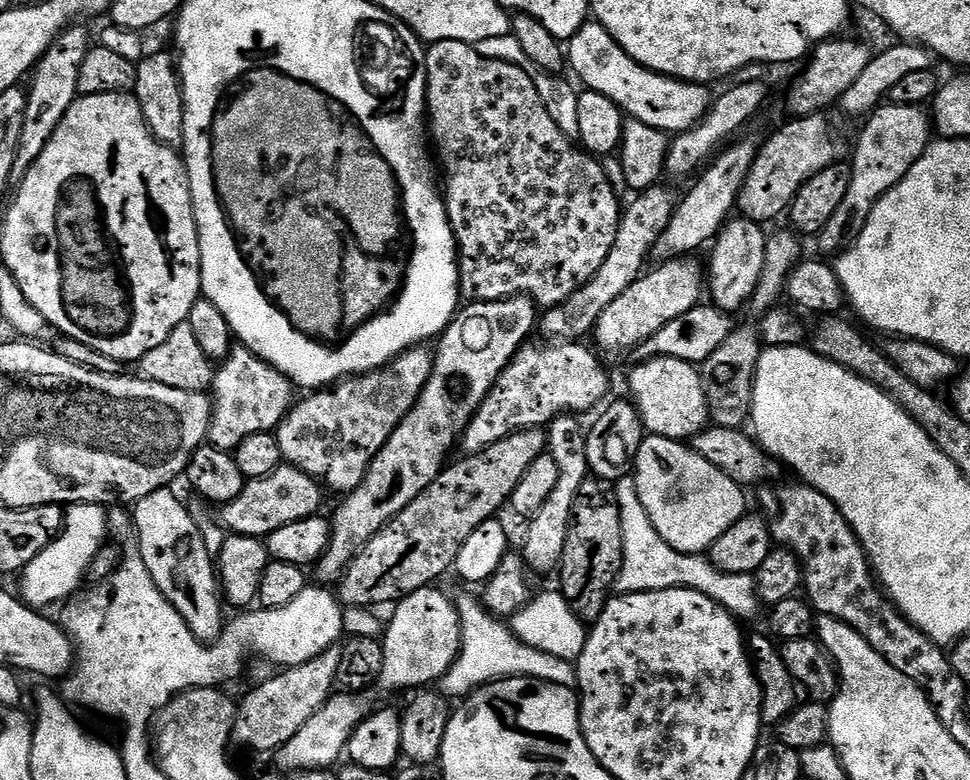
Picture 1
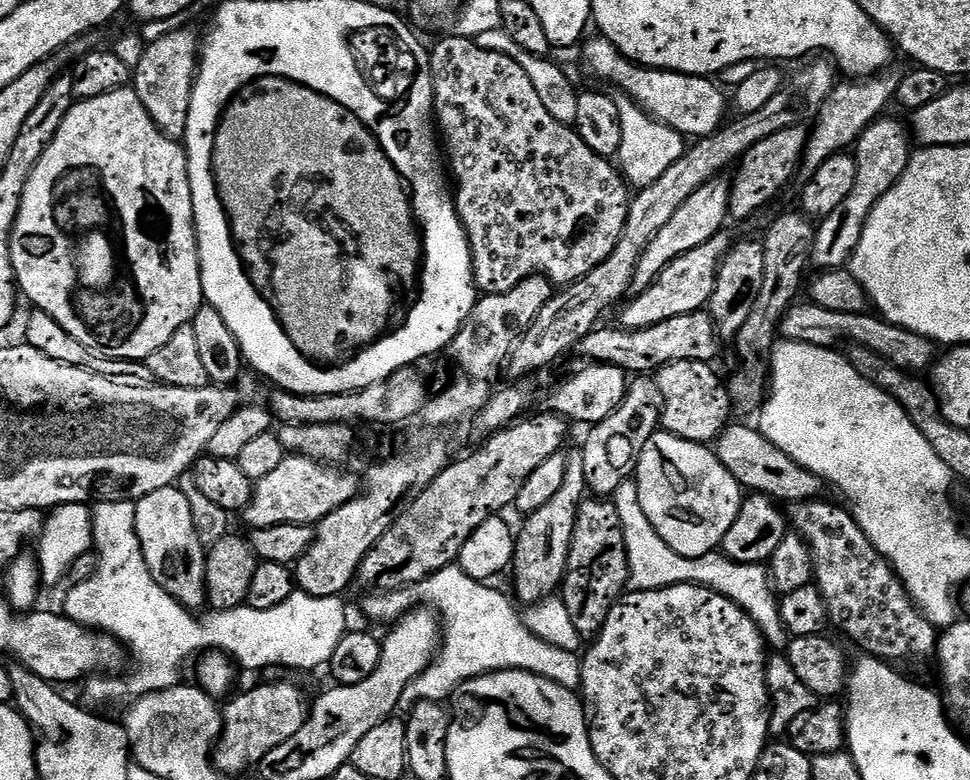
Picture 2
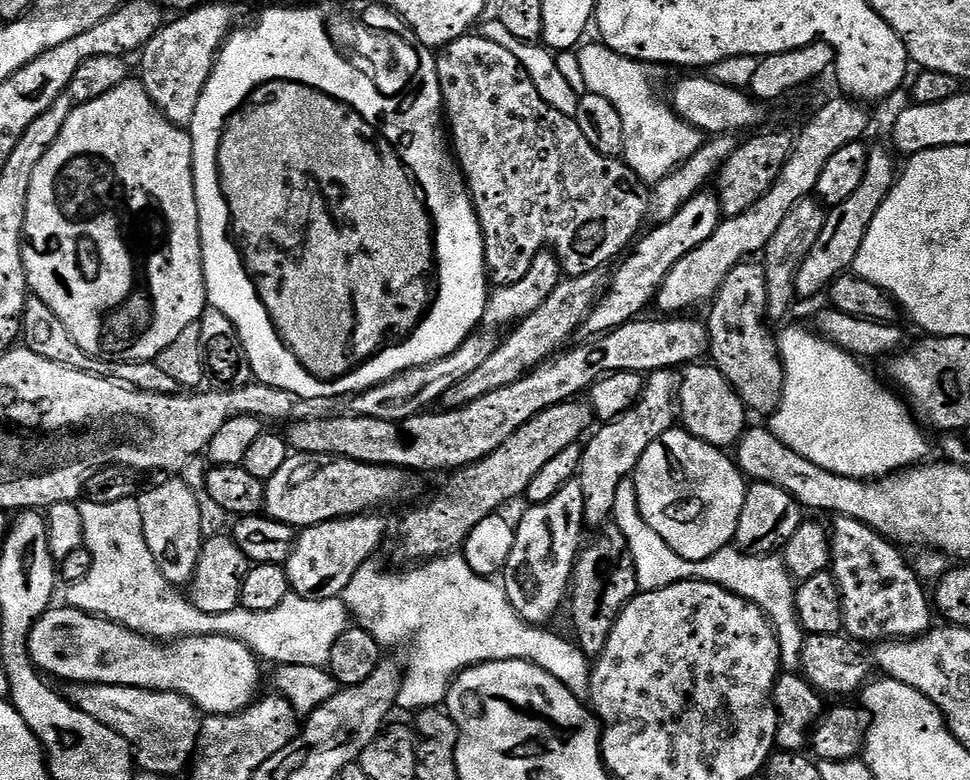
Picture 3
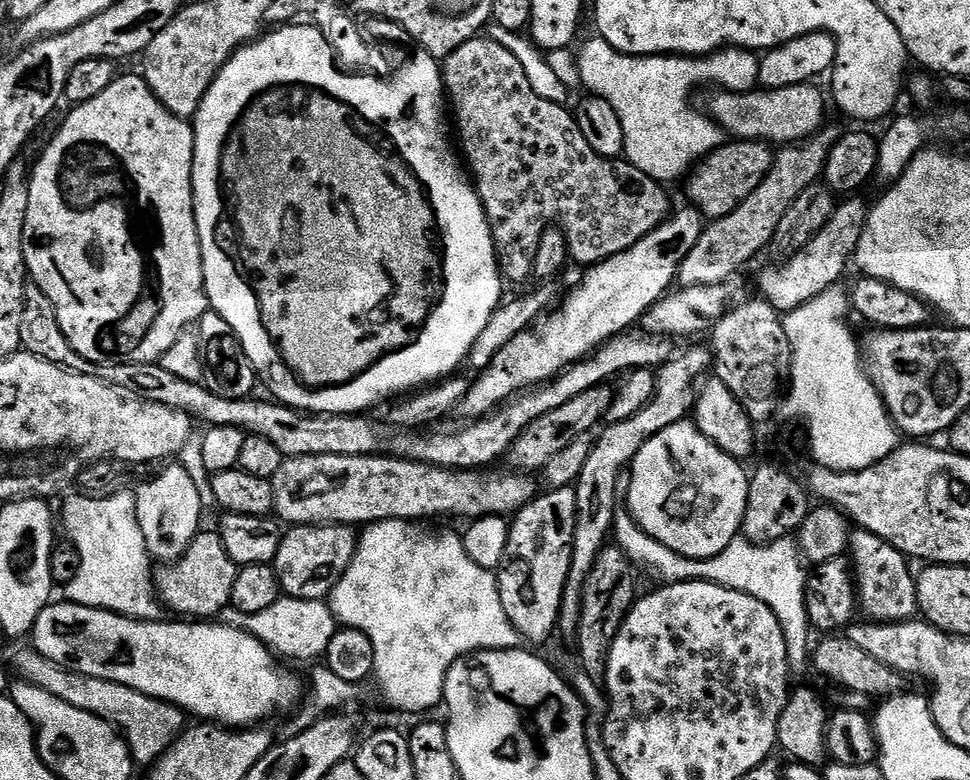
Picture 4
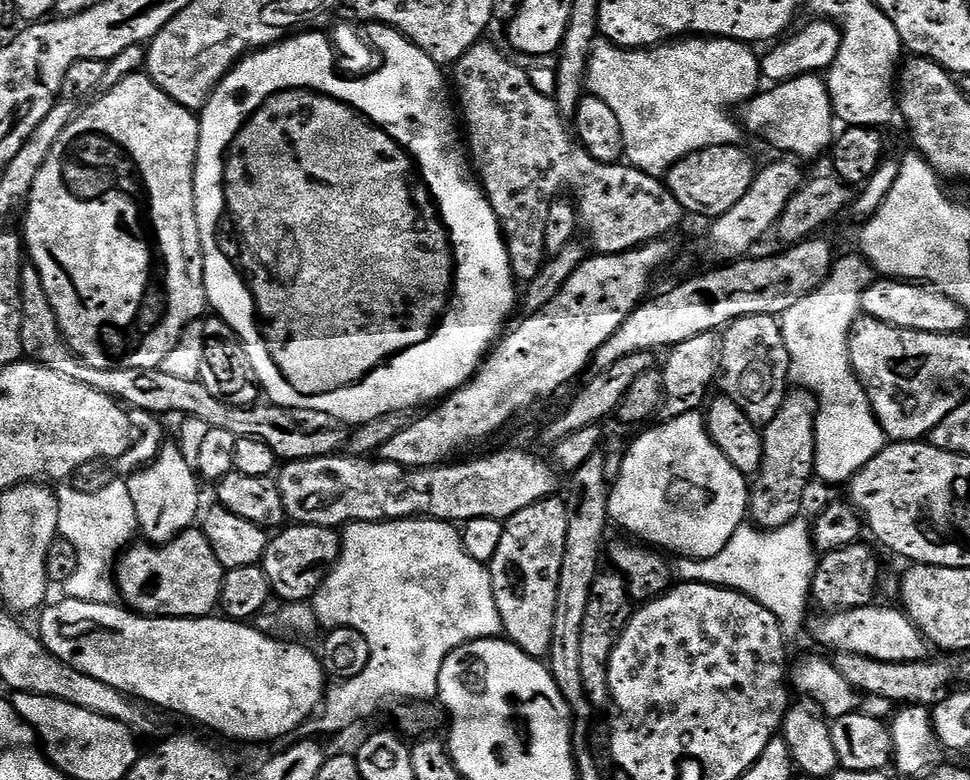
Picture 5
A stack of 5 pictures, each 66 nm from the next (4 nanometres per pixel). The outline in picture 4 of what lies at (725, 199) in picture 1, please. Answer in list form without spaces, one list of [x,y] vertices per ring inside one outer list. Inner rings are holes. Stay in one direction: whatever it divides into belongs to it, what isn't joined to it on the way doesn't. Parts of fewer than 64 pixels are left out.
[[[684,206],[681,212],[673,211],[659,228],[646,234],[636,245],[606,258],[601,264],[589,267],[584,272],[586,274],[581,278],[580,285],[565,298],[564,305],[562,300],[559,307],[545,315],[535,327],[506,342],[506,346],[502,346],[502,350],[492,359],[492,365],[472,380],[466,398],[462,398],[460,403],[459,415],[468,416],[464,418],[488,416],[505,400],[511,400],[513,396],[535,388],[538,384],[548,383],[559,372],[563,372],[574,362],[583,360],[612,337],[627,333],[631,324],[639,325],[647,312],[677,283],[682,262],[688,257],[690,250],[694,250],[705,227],[704,217],[695,208]]]

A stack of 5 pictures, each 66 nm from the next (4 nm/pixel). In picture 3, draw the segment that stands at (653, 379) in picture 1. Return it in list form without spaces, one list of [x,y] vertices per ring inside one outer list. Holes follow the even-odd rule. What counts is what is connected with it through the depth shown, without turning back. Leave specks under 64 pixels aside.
[[[708,362],[687,365],[682,375],[678,380],[678,420],[683,431],[718,449],[735,449],[746,431],[746,409],[738,393],[732,389],[730,382],[726,382],[724,375]]]

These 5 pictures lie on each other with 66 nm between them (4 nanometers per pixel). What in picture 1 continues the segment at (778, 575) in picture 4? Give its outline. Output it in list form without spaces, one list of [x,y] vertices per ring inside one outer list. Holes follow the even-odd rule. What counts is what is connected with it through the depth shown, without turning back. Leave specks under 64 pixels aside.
[[[625,478],[615,481],[614,499],[620,508],[622,518],[622,542],[624,543],[624,565],[616,579],[616,588],[626,592],[657,592],[667,588],[693,588],[718,602],[724,609],[742,622],[754,619],[762,605],[757,598],[753,575],[726,574],[718,570],[704,554],[689,554],[674,550],[654,530],[642,498],[638,498],[635,479]]]

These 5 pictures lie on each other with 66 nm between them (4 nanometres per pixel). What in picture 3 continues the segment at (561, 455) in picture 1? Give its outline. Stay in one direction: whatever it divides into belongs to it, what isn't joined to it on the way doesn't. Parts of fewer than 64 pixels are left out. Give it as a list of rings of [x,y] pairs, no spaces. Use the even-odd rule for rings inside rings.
[[[579,479],[566,482],[566,486],[562,486],[562,490],[558,490],[558,494],[554,494],[554,498],[550,498],[550,502],[533,504],[525,509],[524,517],[520,521],[517,519],[514,524],[516,529],[514,547],[510,549],[510,558],[506,558],[506,566],[502,573],[502,587],[510,606],[514,606],[514,610],[520,617],[528,624],[544,626],[549,623],[547,620],[559,610],[560,603],[563,600],[565,603],[570,592],[576,558],[582,551],[580,535],[586,532],[586,525],[584,522],[584,495]]]

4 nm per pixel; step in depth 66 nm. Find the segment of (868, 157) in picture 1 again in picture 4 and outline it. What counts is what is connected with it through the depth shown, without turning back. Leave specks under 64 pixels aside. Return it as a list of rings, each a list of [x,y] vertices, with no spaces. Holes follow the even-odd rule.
[[[848,198],[837,203],[834,214],[810,242],[791,259],[777,263],[777,268],[764,268],[760,272],[759,295],[768,301],[768,305],[781,314],[798,310],[806,302],[818,298],[826,290],[837,287],[841,283],[848,263],[853,263],[856,248],[866,235],[868,228],[869,201]]]

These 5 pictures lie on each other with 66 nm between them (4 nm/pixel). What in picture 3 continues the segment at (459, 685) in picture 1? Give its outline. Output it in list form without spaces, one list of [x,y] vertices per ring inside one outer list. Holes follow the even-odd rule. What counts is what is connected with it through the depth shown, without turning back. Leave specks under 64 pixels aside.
[[[463,555],[437,556],[434,560],[425,560],[409,567],[412,568],[409,572],[383,572],[374,565],[369,562],[360,567],[358,574],[350,578],[350,586],[346,586],[342,599],[349,617],[359,627],[366,629],[379,642],[381,649],[400,648],[403,644],[412,647],[396,699],[401,709],[404,707],[411,714],[416,714],[423,709],[443,705],[448,698],[448,687],[458,673],[491,660],[529,660],[531,664],[546,670],[546,674],[558,678],[558,682],[562,682],[570,694],[582,701],[589,699],[592,687],[589,656],[581,652],[571,639],[563,640],[558,633],[547,632],[547,627],[528,624],[514,610],[514,606],[510,606],[503,587],[495,579],[470,570]]]

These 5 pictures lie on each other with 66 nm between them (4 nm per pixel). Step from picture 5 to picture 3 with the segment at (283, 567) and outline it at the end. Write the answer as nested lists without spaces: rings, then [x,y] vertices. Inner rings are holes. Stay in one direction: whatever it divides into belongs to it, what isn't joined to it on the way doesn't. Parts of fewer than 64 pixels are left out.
[[[380,514],[344,516],[340,520],[299,529],[286,565],[291,595],[307,600],[343,597],[346,586],[350,586],[350,578],[354,578],[360,567],[373,559],[372,555],[379,550],[387,532],[388,524]]]

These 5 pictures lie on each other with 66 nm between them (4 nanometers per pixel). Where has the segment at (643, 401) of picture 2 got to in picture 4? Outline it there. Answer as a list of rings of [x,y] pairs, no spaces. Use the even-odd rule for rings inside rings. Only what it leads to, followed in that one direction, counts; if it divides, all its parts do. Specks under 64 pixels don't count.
[[[692,342],[689,348],[673,351],[672,357],[665,364],[661,364],[655,369],[656,389],[650,398],[650,402],[646,406],[642,406],[642,410],[638,410],[638,414],[634,414],[634,418],[626,418],[626,422],[618,422],[617,424],[608,424],[605,432],[595,437],[592,449],[590,450],[590,458],[586,458],[586,467],[582,469],[582,474],[575,482],[576,489],[576,517],[574,518],[574,542],[572,543],[572,557],[570,558],[570,572],[566,578],[566,586],[562,594],[562,606],[558,614],[558,622],[556,627],[559,635],[564,635],[568,642],[575,641],[578,634],[578,622],[582,618],[582,594],[586,586],[586,578],[590,578],[590,570],[594,570],[594,562],[598,558],[598,554],[609,543],[610,537],[614,532],[616,523],[616,513],[618,505],[616,505],[616,491],[621,491],[622,476],[620,480],[620,471],[627,469],[632,463],[632,459],[638,454],[638,450],[642,450],[642,446],[646,446],[646,442],[650,442],[650,438],[654,438],[654,434],[658,434],[662,430],[666,430],[666,426],[674,426],[680,420],[688,420],[690,413],[696,404],[698,395],[698,381],[705,375],[704,371],[711,369],[714,364],[714,357],[711,347],[704,348],[700,342]]]

